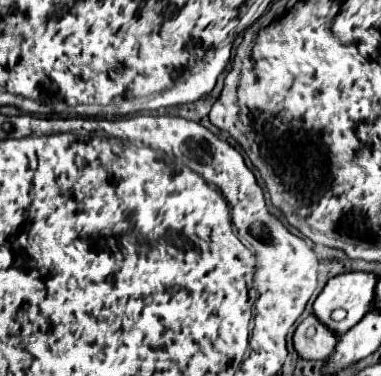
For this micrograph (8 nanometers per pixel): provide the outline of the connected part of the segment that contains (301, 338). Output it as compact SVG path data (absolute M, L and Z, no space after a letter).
M314 314L298 324L294 332L294 348L306 360L322 360L334 352L340 336L324 326Z

